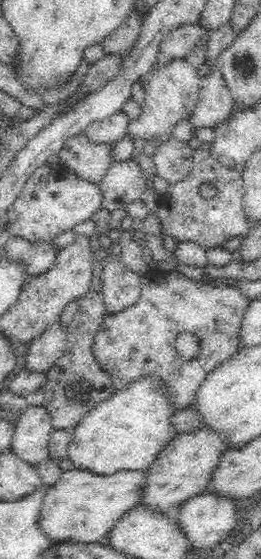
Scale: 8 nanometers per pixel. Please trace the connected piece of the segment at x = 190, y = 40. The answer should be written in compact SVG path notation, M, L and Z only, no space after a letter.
M182 25L166 32L157 51L157 63L162 65L170 60L185 59L200 39L201 29L194 25Z

